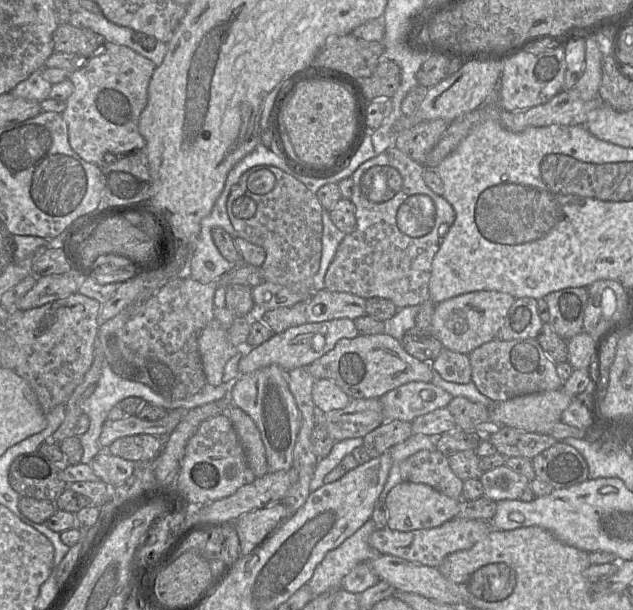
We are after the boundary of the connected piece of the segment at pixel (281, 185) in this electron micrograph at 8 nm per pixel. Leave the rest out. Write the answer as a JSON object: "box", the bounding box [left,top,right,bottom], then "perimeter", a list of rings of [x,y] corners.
{"box":[227,165,323,303],"perimeter":[[[258,165],[246,171],[232,186],[227,211],[237,236],[265,250],[265,261],[259,267],[263,282],[279,284],[302,294],[303,302],[306,303],[314,295],[314,277],[322,257],[323,207],[316,193],[279,168]]]}

